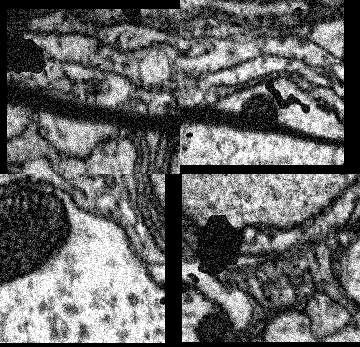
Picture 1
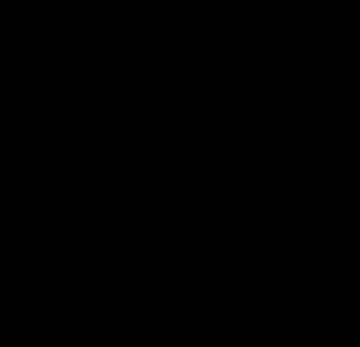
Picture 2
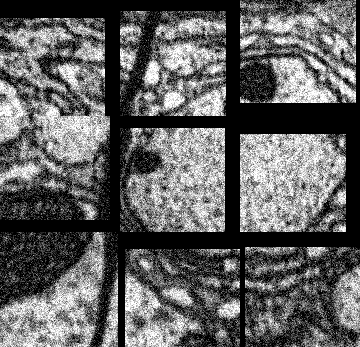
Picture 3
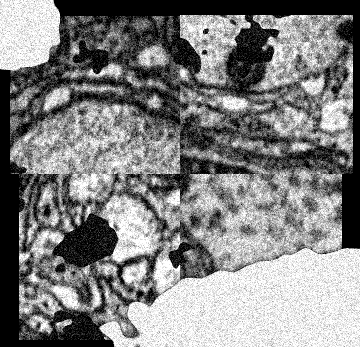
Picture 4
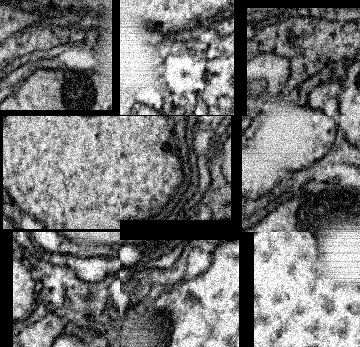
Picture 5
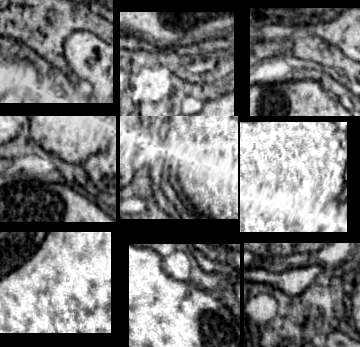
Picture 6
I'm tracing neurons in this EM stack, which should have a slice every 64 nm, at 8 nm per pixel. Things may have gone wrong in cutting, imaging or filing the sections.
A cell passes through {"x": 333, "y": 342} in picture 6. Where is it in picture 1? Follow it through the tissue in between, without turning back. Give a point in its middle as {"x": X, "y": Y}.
{"x": 328, "y": 318}

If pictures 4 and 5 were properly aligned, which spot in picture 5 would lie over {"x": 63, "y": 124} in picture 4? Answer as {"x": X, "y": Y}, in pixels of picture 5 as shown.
{"x": 44, "y": 207}

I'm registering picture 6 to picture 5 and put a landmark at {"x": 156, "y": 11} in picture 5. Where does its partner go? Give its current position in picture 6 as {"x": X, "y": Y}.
{"x": 181, "y": 20}

